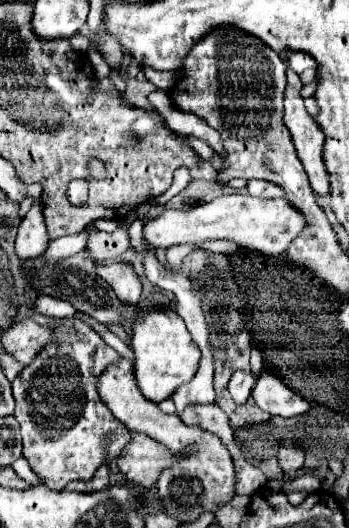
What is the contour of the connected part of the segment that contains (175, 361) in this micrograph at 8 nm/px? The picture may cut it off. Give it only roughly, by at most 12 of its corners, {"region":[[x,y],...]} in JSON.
{"region":[[173,310],[135,318],[141,394],[161,402],[195,376],[201,352]]}

